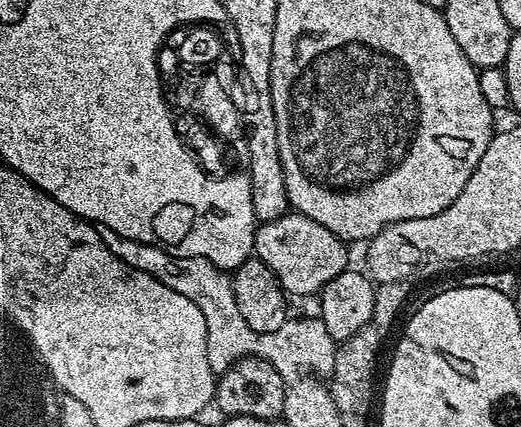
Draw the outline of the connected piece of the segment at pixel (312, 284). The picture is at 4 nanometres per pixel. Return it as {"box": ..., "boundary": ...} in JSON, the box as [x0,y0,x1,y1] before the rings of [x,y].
{"box":[253,210,350,297],"boundary":[[[294,210],[275,217],[275,221],[261,223],[253,238],[253,255],[275,273],[279,285],[289,297],[316,296],[331,277],[339,277],[339,273],[346,271],[350,263],[349,251],[345,247],[348,247],[346,240],[331,233],[331,229]]]}

